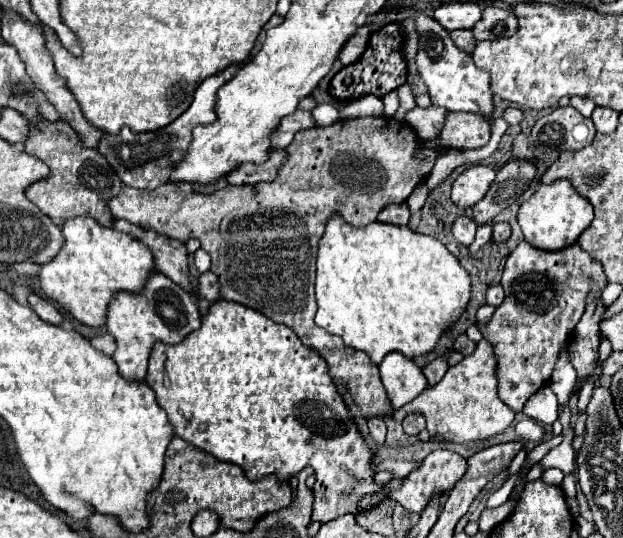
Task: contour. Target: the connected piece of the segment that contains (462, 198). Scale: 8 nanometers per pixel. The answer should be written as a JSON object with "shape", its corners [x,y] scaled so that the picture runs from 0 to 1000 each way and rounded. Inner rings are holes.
{"shape":[[[758,305],[726,338],[726,372],[738,387],[754,387],[777,368],[777,357],[793,335],[793,312],[777,305]]]}

